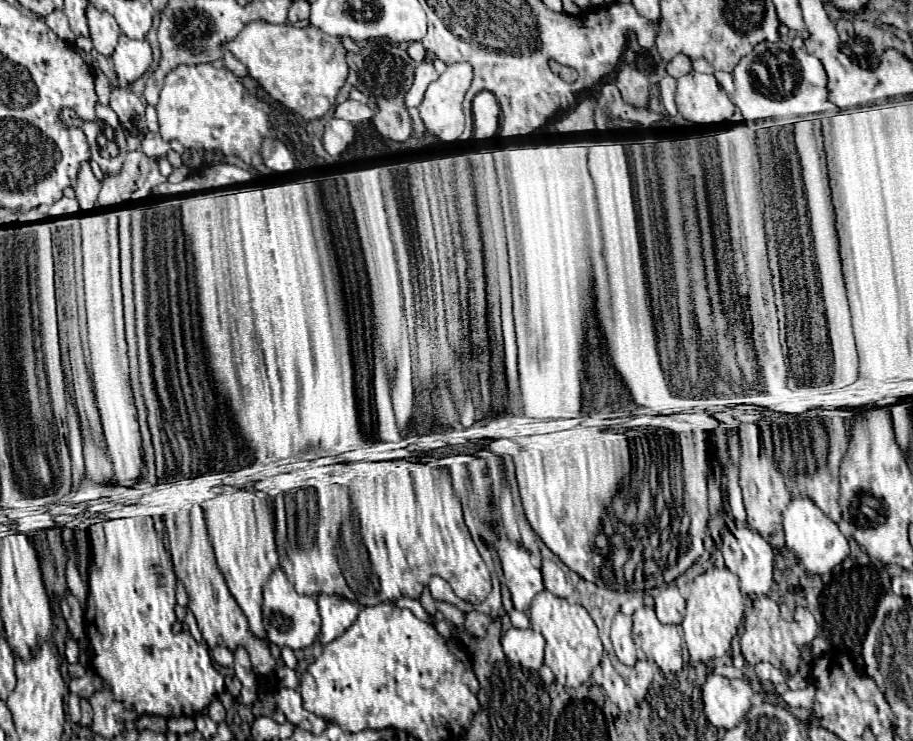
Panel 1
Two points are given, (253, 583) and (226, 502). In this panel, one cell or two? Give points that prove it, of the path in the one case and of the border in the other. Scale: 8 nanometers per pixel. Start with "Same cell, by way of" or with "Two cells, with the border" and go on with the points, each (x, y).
Same cell, by way of (244, 569)

